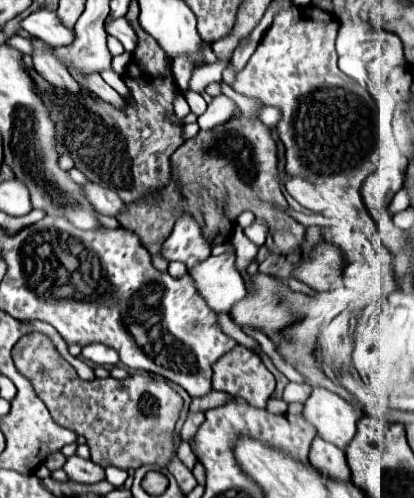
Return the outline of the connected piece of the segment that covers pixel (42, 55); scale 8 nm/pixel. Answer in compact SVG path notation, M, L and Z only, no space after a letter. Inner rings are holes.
M33 39L33 47L35 47L35 53L33 53L35 71L55 89L63 89L63 91L69 91L71 95L79 95L79 83L67 73L67 69L51 53L53 47L45 45L39 39Z

